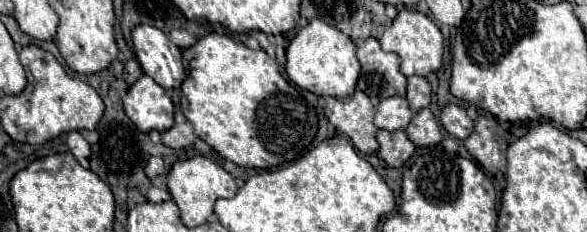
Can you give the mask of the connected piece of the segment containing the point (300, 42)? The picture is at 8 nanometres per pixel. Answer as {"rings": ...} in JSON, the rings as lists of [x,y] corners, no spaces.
{"rings":[[[313,18],[297,32],[297,36],[287,46],[285,72],[291,83],[317,96],[347,98],[355,92],[355,84],[359,78],[359,60],[355,56],[355,44],[335,26]]]}

